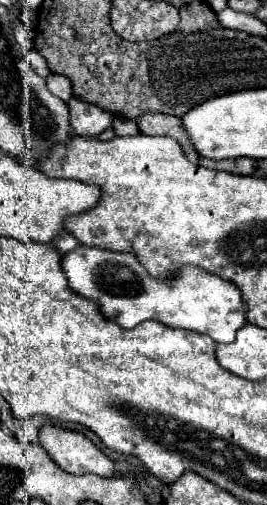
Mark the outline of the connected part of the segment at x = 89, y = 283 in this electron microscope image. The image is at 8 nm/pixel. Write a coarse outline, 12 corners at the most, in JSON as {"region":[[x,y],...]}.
{"region":[[134,253],[62,255],[74,293],[122,329],[156,319],[232,343],[246,305],[196,265],[152,277]]}

